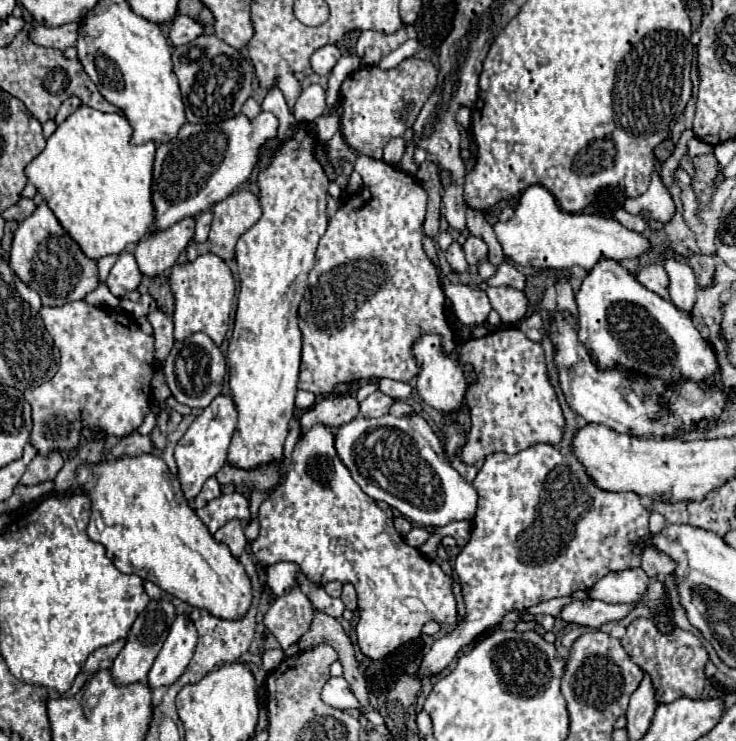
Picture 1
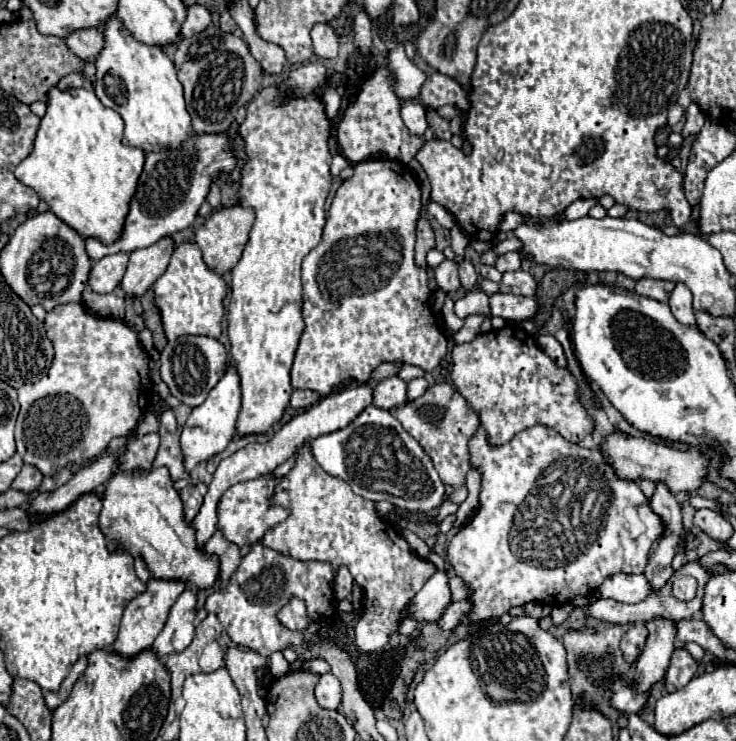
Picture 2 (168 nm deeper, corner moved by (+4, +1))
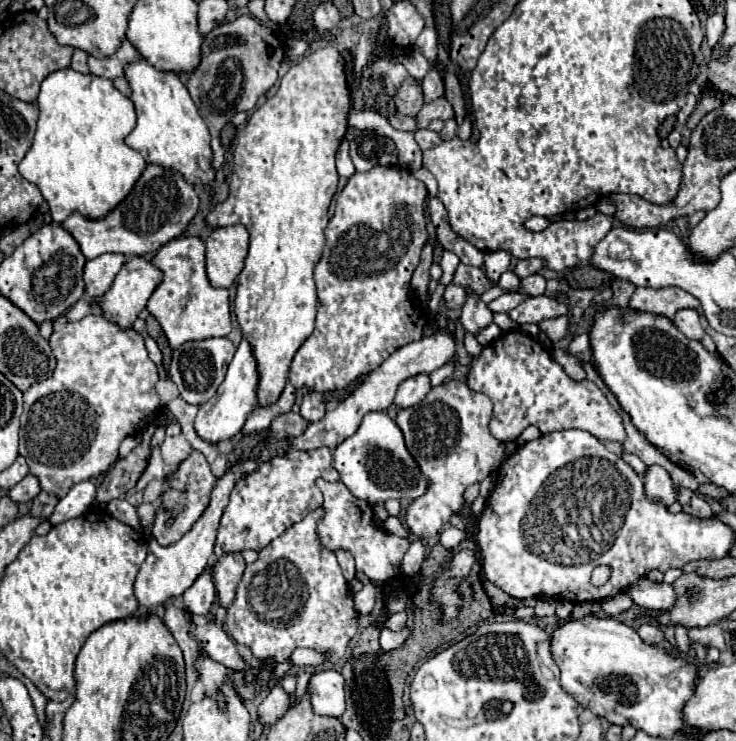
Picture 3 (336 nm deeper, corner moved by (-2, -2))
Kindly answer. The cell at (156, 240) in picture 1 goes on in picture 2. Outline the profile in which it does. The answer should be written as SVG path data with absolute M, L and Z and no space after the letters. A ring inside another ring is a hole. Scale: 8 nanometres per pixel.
M165 237L153 243L151 247L133 251L129 255L127 271L119 283L127 297L141 297L145 291L149 291L149 287L165 273L171 253L173 253L171 237Z

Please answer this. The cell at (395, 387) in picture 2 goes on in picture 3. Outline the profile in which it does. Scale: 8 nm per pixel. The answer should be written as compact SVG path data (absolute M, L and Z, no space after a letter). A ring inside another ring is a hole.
M417 374L415 378L407 378L405 382L401 382L397 394L395 394L395 404L399 408L409 408L419 404L425 394L431 390L429 386L429 376L427 374Z

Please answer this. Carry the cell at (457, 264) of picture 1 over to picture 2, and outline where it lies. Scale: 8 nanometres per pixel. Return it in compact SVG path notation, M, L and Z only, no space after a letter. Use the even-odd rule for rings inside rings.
M443 261L437 269L435 269L435 281L439 285L439 289L443 289L445 293L455 293L459 291L459 277L457 277L457 263L455 261Z

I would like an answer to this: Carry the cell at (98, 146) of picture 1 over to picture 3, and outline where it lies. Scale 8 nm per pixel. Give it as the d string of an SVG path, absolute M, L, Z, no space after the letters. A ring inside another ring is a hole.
M67 68L53 72L43 80L37 106L37 132L27 156L19 164L19 174L41 190L49 204L51 218L57 224L67 220L71 212L83 212L83 216L95 216L95 220L99 220L99 216L107 216L107 212L111 212L111 208L131 192L147 166L145 158L125 144L125 136L135 128L135 110L131 100L115 90L111 80L93 74L85 76Z

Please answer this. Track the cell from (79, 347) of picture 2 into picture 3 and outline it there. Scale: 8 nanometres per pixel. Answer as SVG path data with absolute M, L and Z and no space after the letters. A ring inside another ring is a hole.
M93 314L77 322L69 322L67 316L59 316L53 320L53 326L55 330L49 344L57 358L57 366L51 378L31 384L31 388L23 392L25 406L21 416L19 454L27 460L29 472L39 478L41 488L63 498L61 492L67 492L69 486L109 470L117 460L117 450L123 438L135 434L139 430L137 424L149 424L159 406L155 390L155 380L159 376L155 364L147 358L141 334L133 328L119 328L105 316Z

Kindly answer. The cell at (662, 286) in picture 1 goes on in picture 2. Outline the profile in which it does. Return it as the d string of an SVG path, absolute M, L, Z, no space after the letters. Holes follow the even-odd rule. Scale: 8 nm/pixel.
M639 279L637 287L635 287L635 293L643 295L643 297L649 297L649 299L655 299L655 301L661 301L661 303L667 303L673 289L675 289L675 285L669 283L669 281Z

